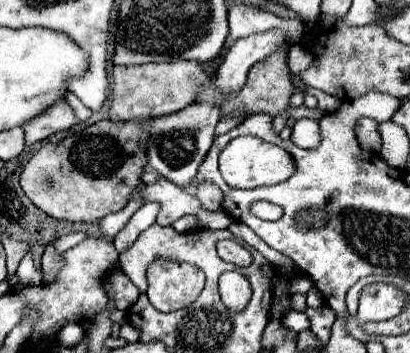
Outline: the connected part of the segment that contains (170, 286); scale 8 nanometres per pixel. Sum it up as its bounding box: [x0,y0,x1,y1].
[147,260,205,312]

